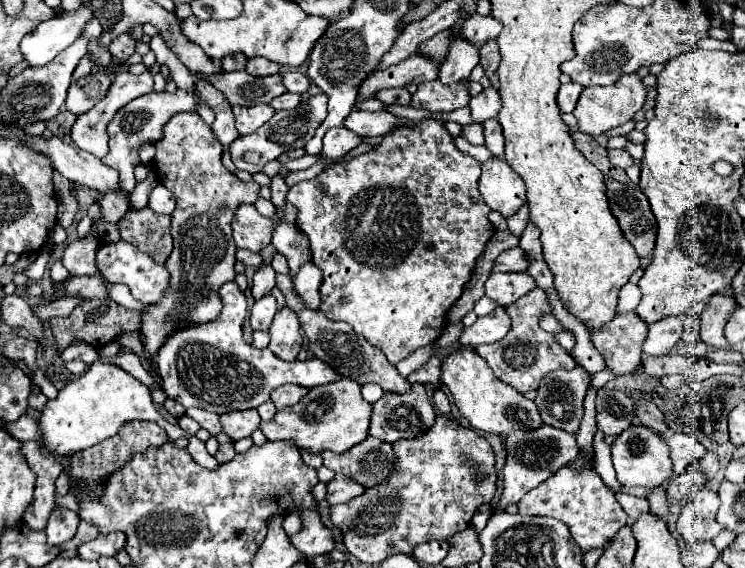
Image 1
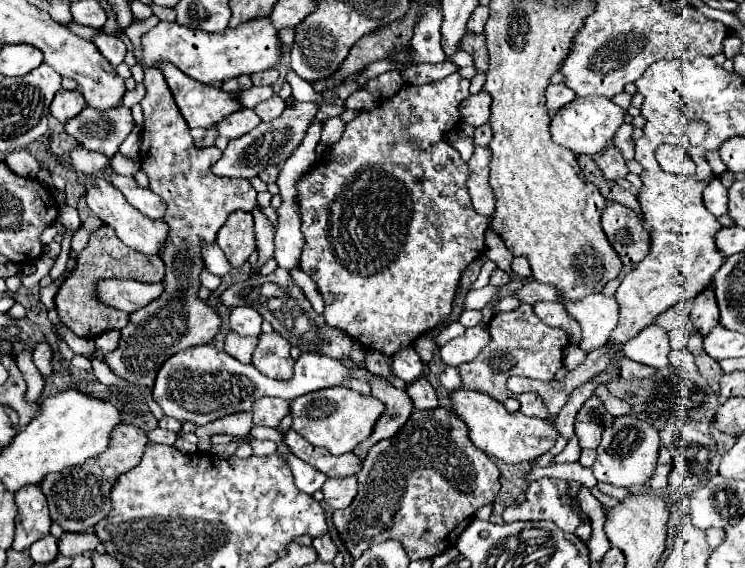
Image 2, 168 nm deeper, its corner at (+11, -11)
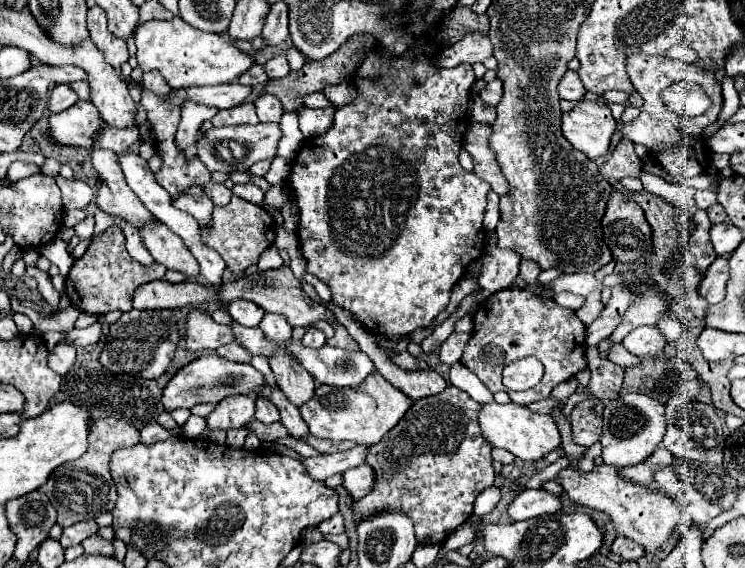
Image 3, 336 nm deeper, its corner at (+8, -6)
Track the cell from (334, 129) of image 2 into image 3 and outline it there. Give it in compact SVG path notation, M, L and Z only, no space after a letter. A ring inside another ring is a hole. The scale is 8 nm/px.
M301 107L299 113L299 129L305 139L313 139L315 135L323 135L323 131L331 129L335 109L311 109Z

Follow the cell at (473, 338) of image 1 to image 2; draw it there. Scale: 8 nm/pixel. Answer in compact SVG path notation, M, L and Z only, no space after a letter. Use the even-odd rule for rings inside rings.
M478 324L468 328L464 336L450 340L446 346L440 348L440 358L446 366L460 366L462 362L472 360L486 344L488 344L488 328Z

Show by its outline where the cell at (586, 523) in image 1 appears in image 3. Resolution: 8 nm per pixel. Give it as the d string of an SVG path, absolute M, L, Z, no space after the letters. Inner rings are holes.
M523 489L507 509L513 521L525 521L557 511L561 511L559 495L553 495L545 489Z

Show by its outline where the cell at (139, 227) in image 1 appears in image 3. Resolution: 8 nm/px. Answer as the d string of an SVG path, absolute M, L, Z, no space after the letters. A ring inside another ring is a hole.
M109 227L105 233L95 235L89 243L85 255L77 259L65 279L65 295L69 301L83 313L89 315L105 315L109 311L131 311L131 299L133 291L149 281L161 279L165 275L165 267L159 263L153 265L141 265L137 263L125 249L125 237L119 227Z

